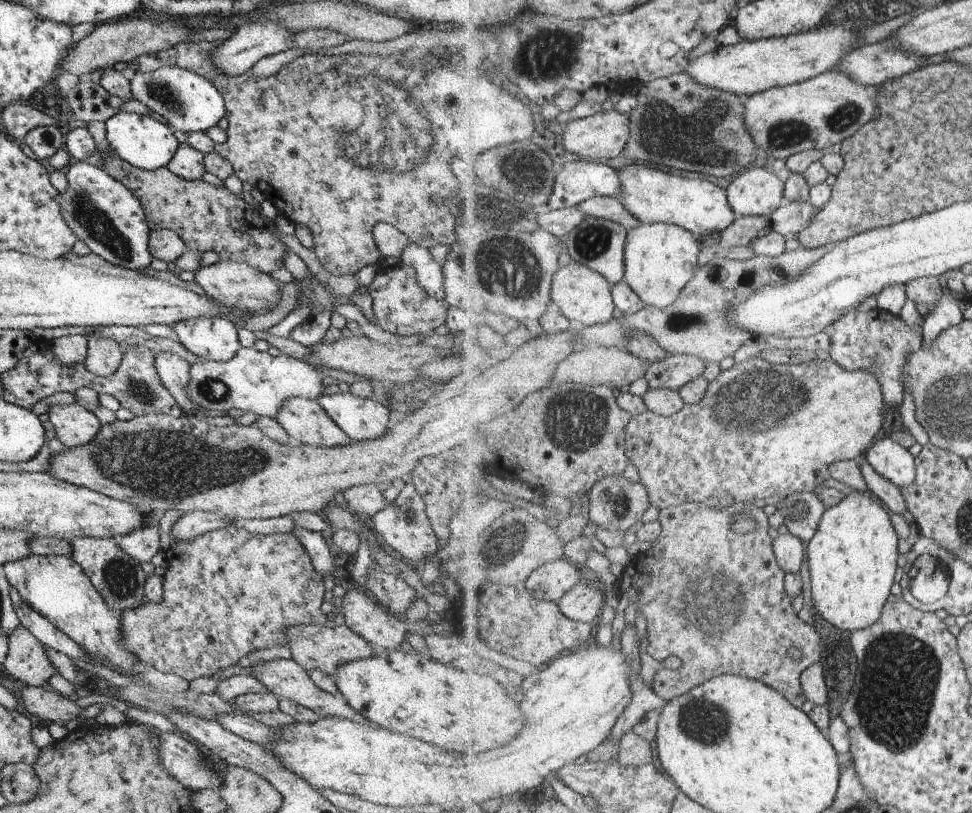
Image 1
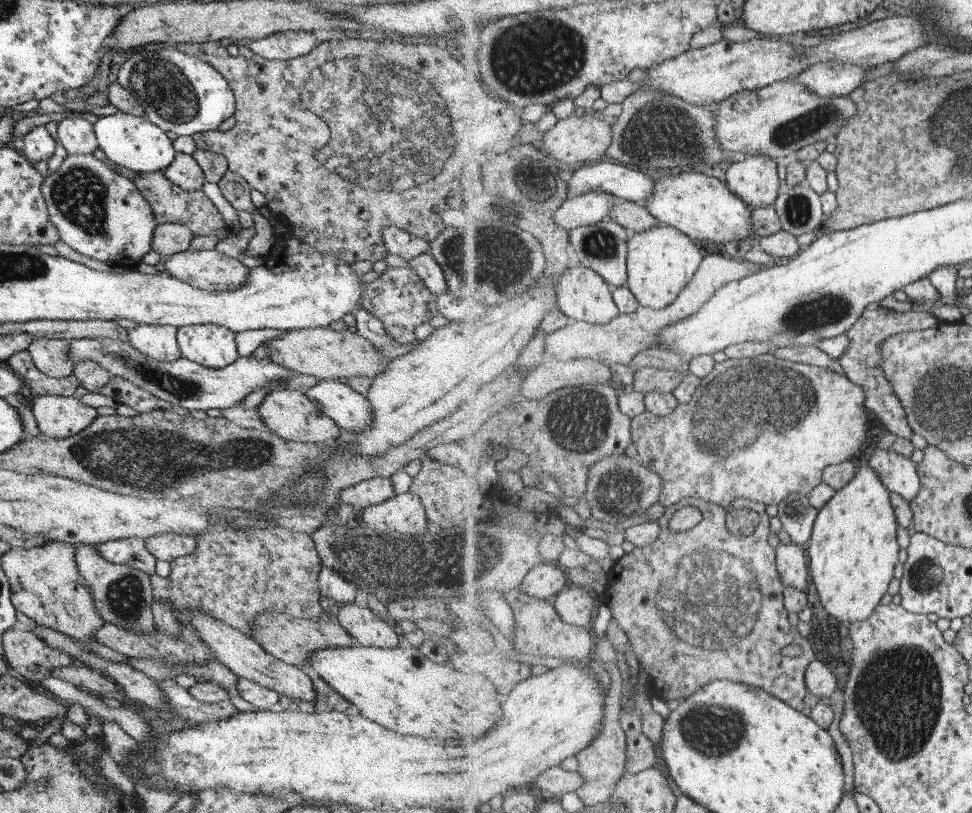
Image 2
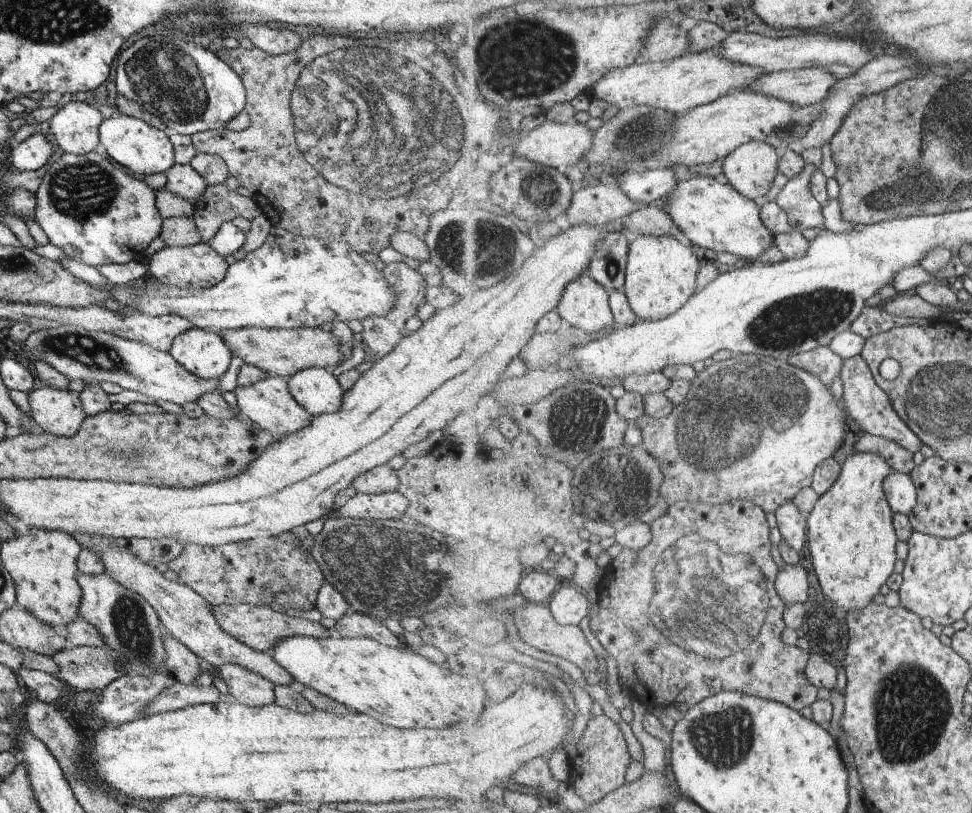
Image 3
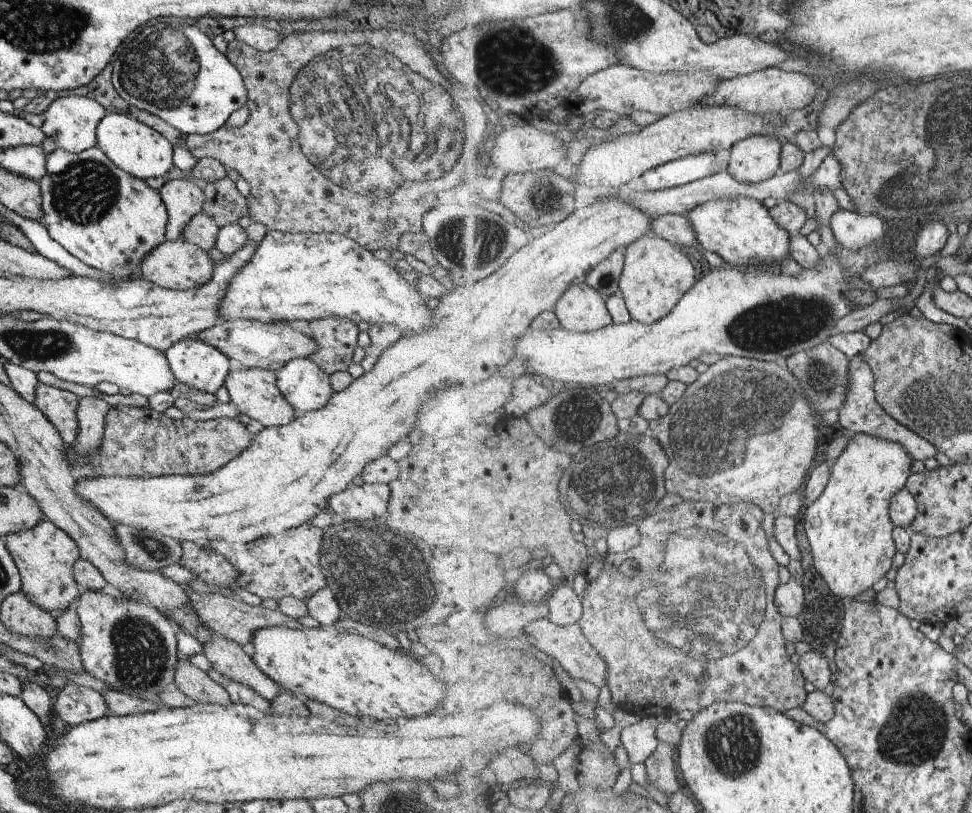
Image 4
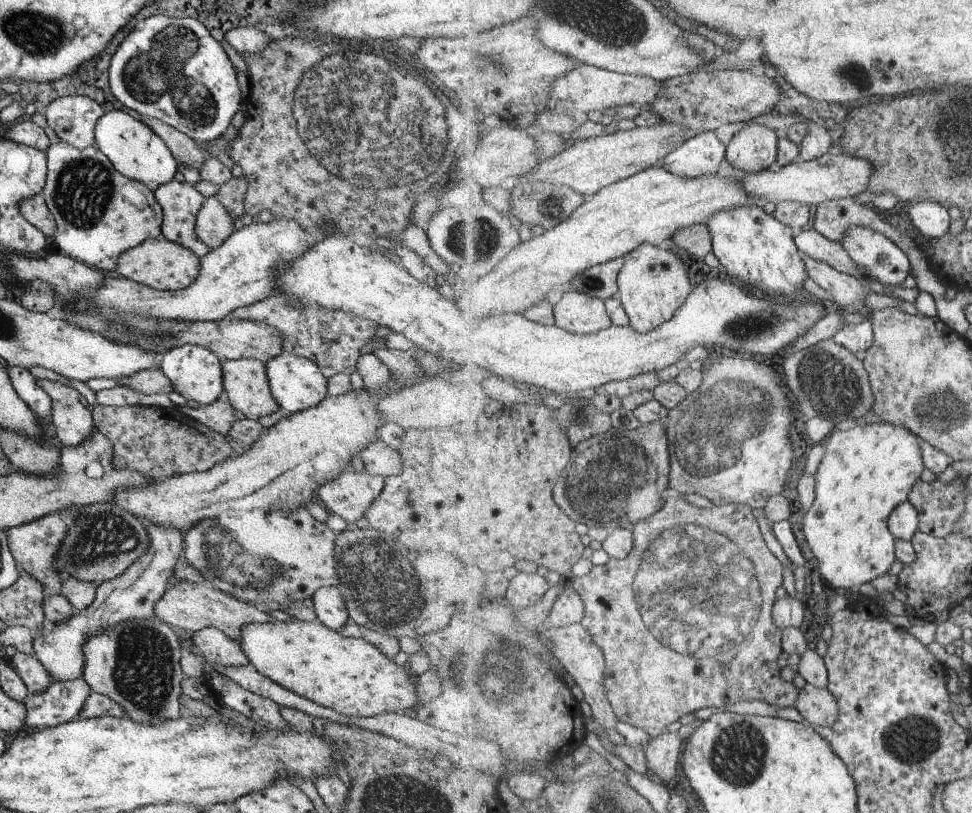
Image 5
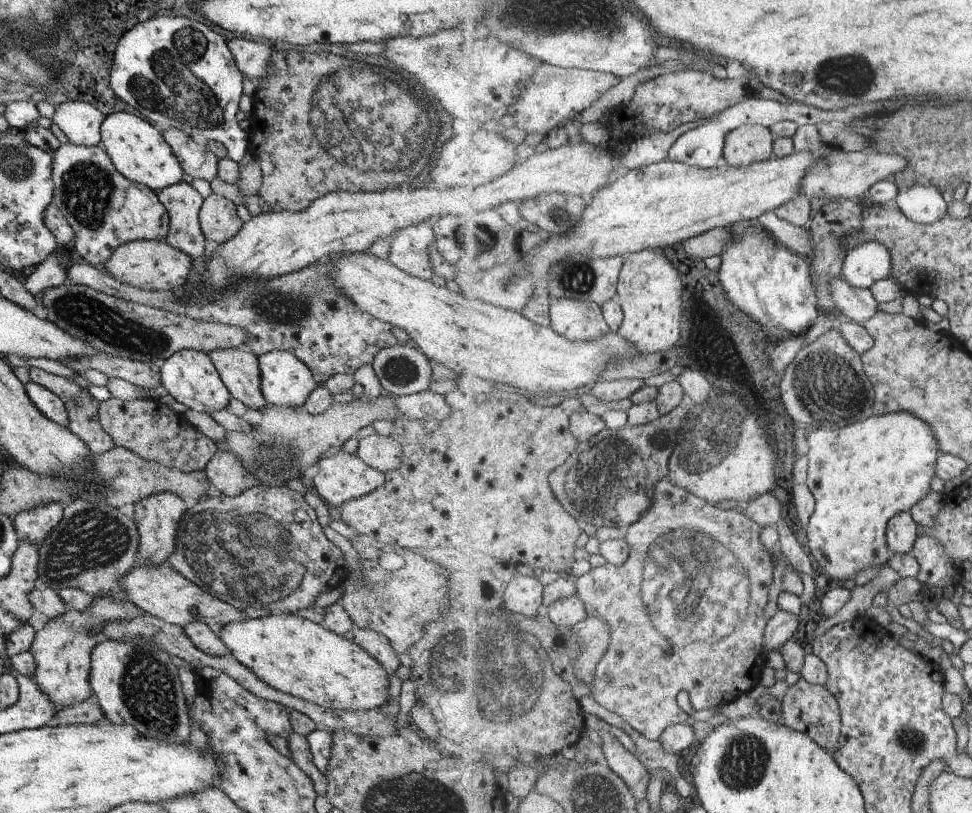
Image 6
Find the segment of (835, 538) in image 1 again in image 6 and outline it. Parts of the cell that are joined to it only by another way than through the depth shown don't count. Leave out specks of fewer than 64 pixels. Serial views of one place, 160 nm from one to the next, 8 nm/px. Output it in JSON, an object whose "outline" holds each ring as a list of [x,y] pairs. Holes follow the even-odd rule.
{"outline":[[[908,412],[873,416],[867,420],[859,421],[855,424],[849,425],[848,427],[838,429],[824,427],[817,428],[812,426],[806,432],[806,439],[809,448],[806,456],[808,459],[806,483],[809,485],[809,488],[813,491],[816,498],[816,509],[811,515],[807,526],[808,546],[815,561],[828,572],[830,581],[834,581],[834,583],[846,582],[851,584],[852,579],[855,577],[857,572],[875,569],[876,567],[881,568],[889,562],[890,558],[893,556],[893,552],[888,545],[888,537],[886,536],[889,521],[899,513],[911,511],[914,504],[917,504],[928,495],[928,492],[932,488],[932,480],[937,477],[937,459],[940,459],[940,454],[943,452],[940,450],[938,440],[936,439],[935,433],[932,431],[932,426],[929,426],[925,421],[922,421],[913,413]]]}

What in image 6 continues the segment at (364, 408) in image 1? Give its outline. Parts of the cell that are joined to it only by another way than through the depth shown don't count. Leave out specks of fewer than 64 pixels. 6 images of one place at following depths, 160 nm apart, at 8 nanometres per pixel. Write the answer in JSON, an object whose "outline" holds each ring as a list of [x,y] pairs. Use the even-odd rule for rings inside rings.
{"outline":[[[269,351],[257,358],[260,391],[269,405],[300,408],[317,386],[309,368],[290,352]]]}

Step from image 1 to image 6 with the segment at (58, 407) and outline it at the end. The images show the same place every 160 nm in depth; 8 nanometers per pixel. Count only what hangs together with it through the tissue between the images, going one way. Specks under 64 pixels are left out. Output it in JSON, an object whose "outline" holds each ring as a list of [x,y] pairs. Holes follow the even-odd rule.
{"outline":[[[36,367],[29,369],[29,380],[35,384],[41,385],[43,388],[50,390],[63,403],[67,415],[67,428],[75,435],[85,446],[89,452],[101,454],[107,452],[111,447],[115,447],[112,438],[103,432],[97,420],[97,411],[99,402],[82,389],[72,380],[49,374]]]}

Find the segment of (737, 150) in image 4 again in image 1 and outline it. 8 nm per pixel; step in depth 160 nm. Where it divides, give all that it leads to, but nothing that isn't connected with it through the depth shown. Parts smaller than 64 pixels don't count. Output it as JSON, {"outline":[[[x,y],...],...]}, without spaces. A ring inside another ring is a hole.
{"outline":[[[755,167],[737,175],[726,192],[739,216],[771,216],[785,202],[785,186],[775,172]]]}

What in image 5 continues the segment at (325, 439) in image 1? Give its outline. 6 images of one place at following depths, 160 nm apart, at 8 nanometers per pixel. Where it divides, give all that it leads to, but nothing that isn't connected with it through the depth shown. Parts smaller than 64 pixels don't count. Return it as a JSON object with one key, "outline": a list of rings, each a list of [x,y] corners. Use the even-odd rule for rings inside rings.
{"outline":[[[257,359],[226,360],[221,363],[223,397],[247,419],[275,412],[278,404],[271,396],[265,365]]]}

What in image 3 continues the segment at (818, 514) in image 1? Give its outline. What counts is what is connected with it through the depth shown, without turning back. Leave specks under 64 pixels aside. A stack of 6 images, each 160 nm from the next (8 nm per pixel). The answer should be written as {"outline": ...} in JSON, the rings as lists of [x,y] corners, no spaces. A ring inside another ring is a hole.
{"outline":[[[790,501],[776,511],[776,522],[786,544],[796,552],[801,552],[808,538],[807,517],[803,512]]]}

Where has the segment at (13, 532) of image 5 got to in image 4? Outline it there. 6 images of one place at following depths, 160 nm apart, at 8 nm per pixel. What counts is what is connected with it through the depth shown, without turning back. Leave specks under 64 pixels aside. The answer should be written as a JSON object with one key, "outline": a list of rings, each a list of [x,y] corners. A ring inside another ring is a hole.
{"outline":[[[40,520],[33,528],[6,534],[4,537],[5,548],[10,554],[20,576],[20,590],[35,606],[52,615],[62,613],[79,595],[78,586],[74,581],[72,572],[74,562],[80,558],[75,541],[57,528],[52,522]]]}

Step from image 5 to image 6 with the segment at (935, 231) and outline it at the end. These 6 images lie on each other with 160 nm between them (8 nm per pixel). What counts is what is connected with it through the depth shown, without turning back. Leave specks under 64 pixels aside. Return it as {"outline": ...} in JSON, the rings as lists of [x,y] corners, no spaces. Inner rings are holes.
{"outline":[[[915,185],[900,191],[897,205],[919,224],[932,225],[947,216],[947,202],[937,187]]]}

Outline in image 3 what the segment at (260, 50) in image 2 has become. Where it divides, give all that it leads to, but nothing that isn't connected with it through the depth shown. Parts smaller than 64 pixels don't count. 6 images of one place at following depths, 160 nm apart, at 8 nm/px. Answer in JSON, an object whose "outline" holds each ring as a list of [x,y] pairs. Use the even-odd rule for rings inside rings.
{"outline":[[[256,22],[253,25],[246,25],[246,28],[245,36],[251,41],[251,44],[270,56],[288,54],[301,44],[302,39],[297,34],[282,26],[267,28]]]}

